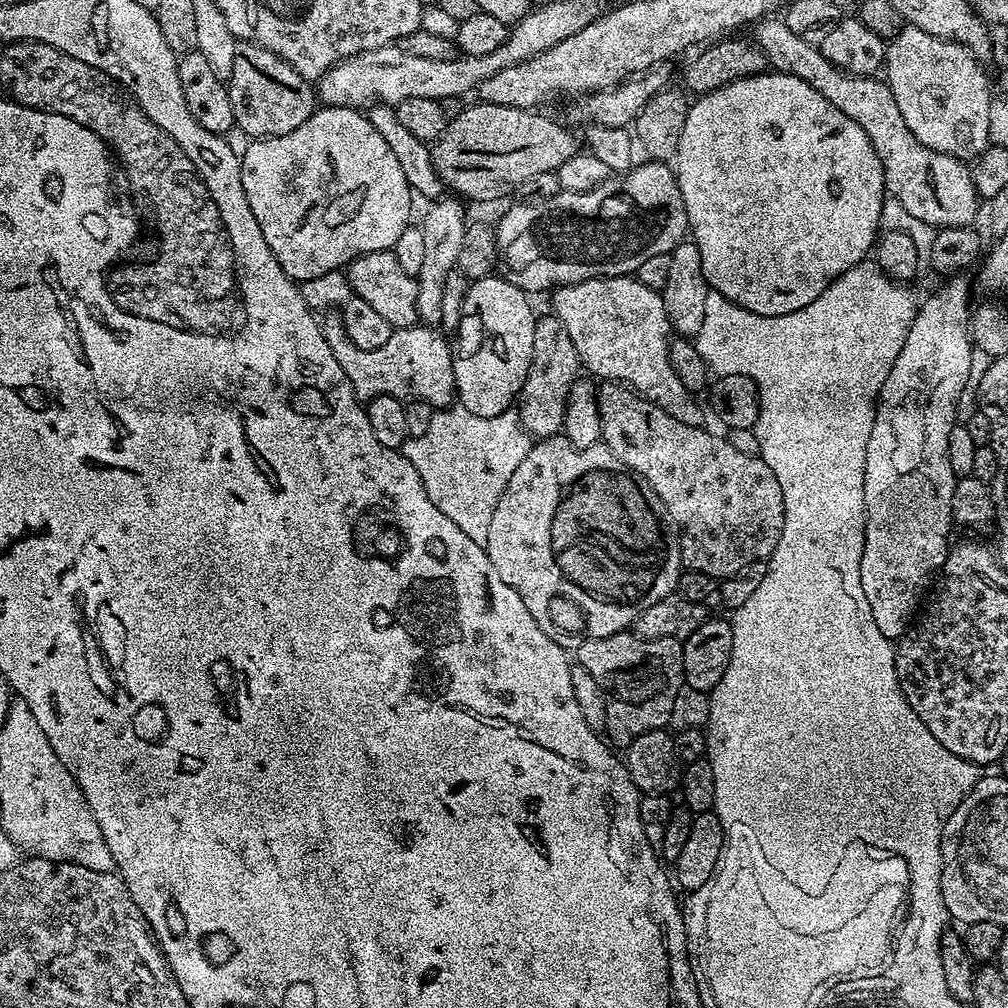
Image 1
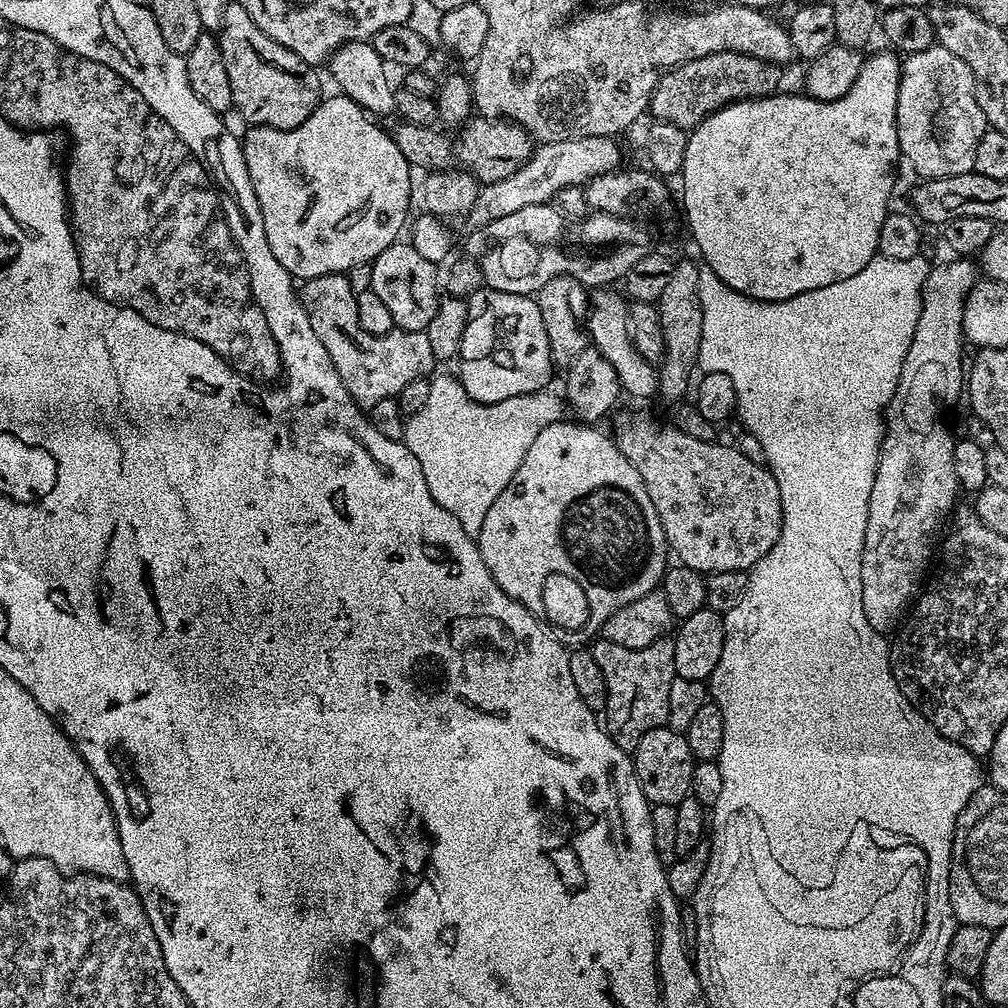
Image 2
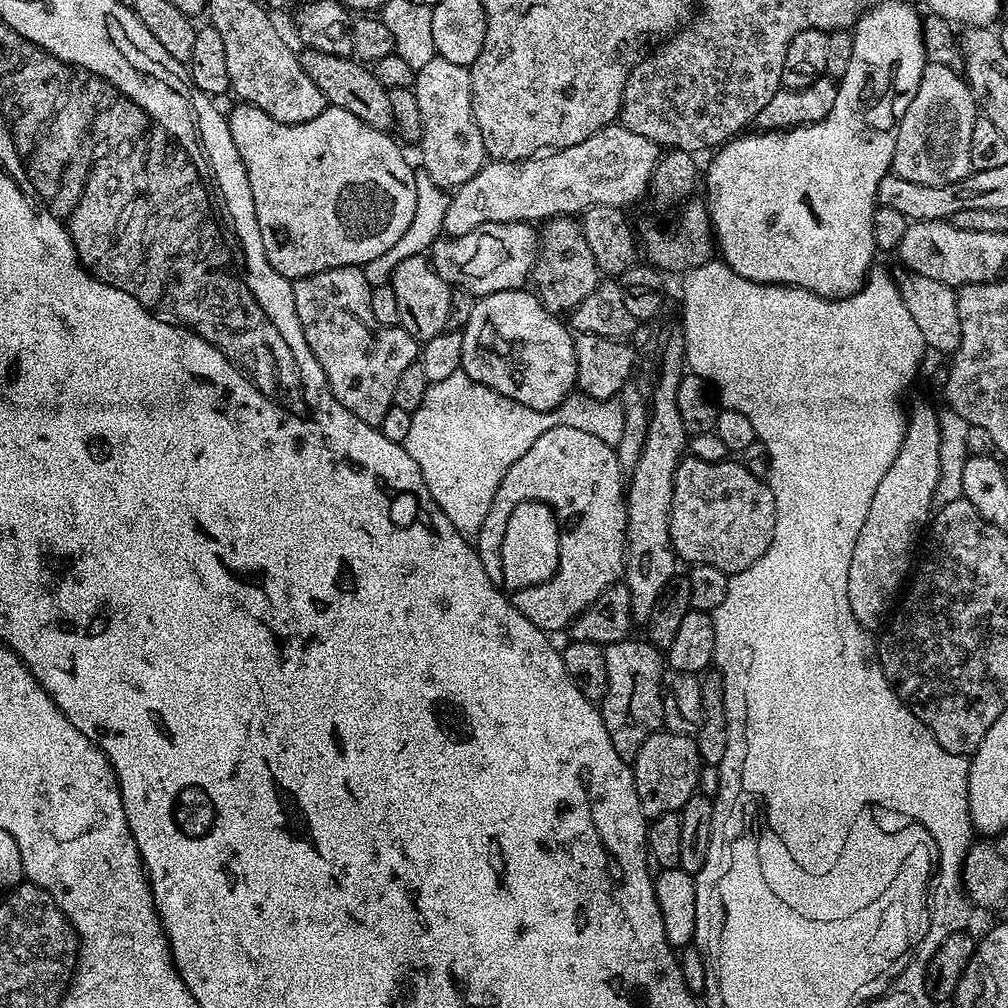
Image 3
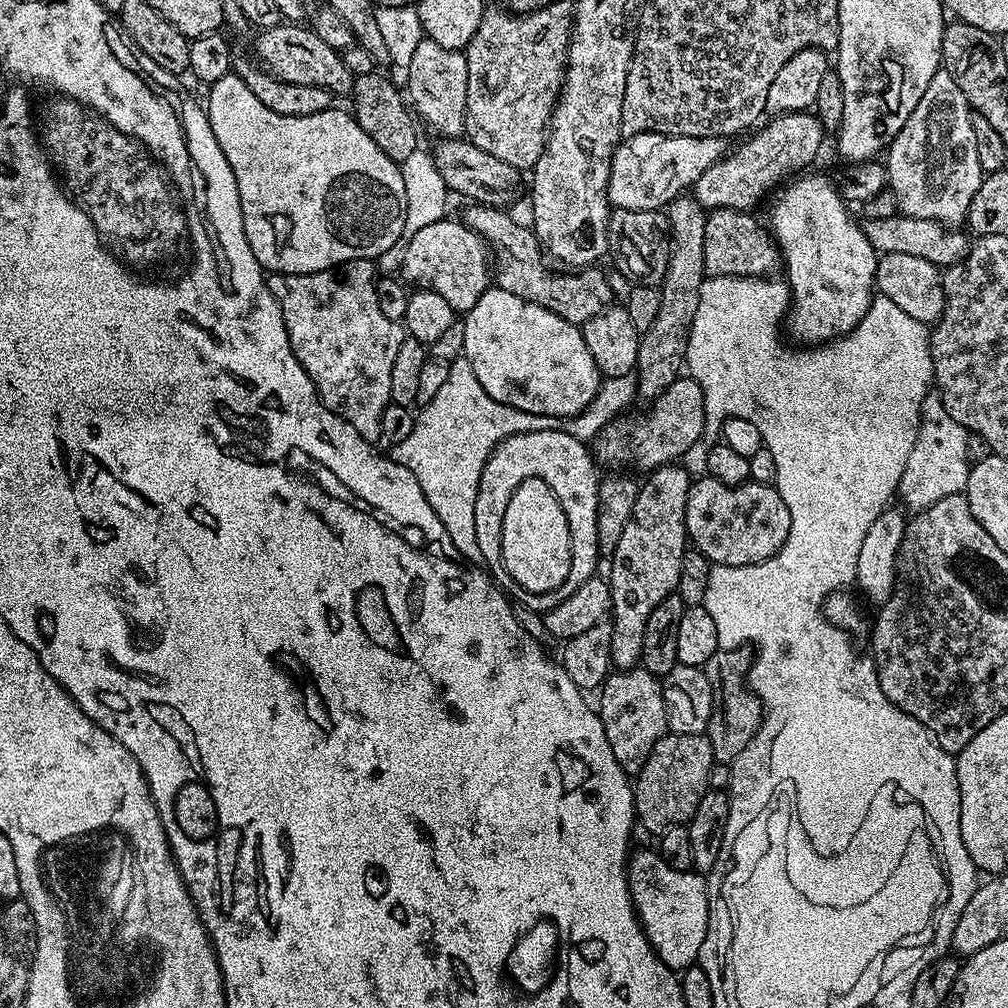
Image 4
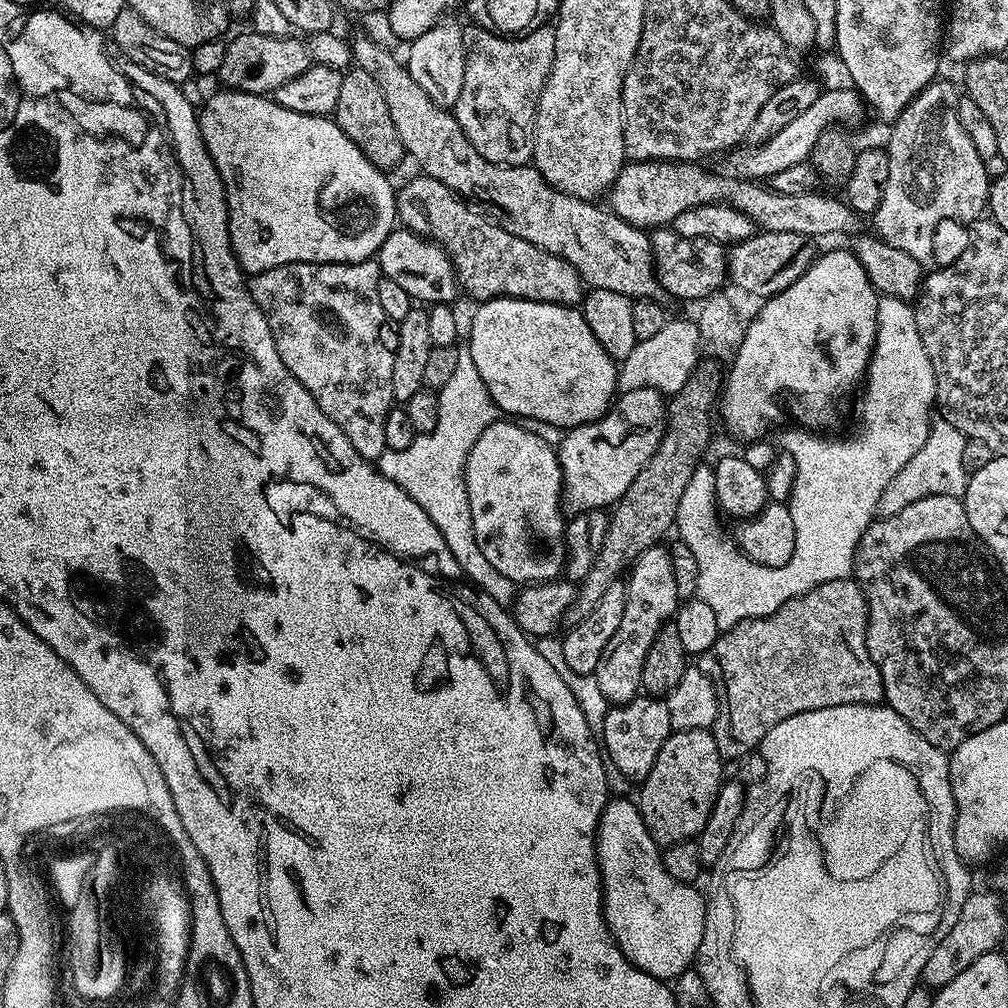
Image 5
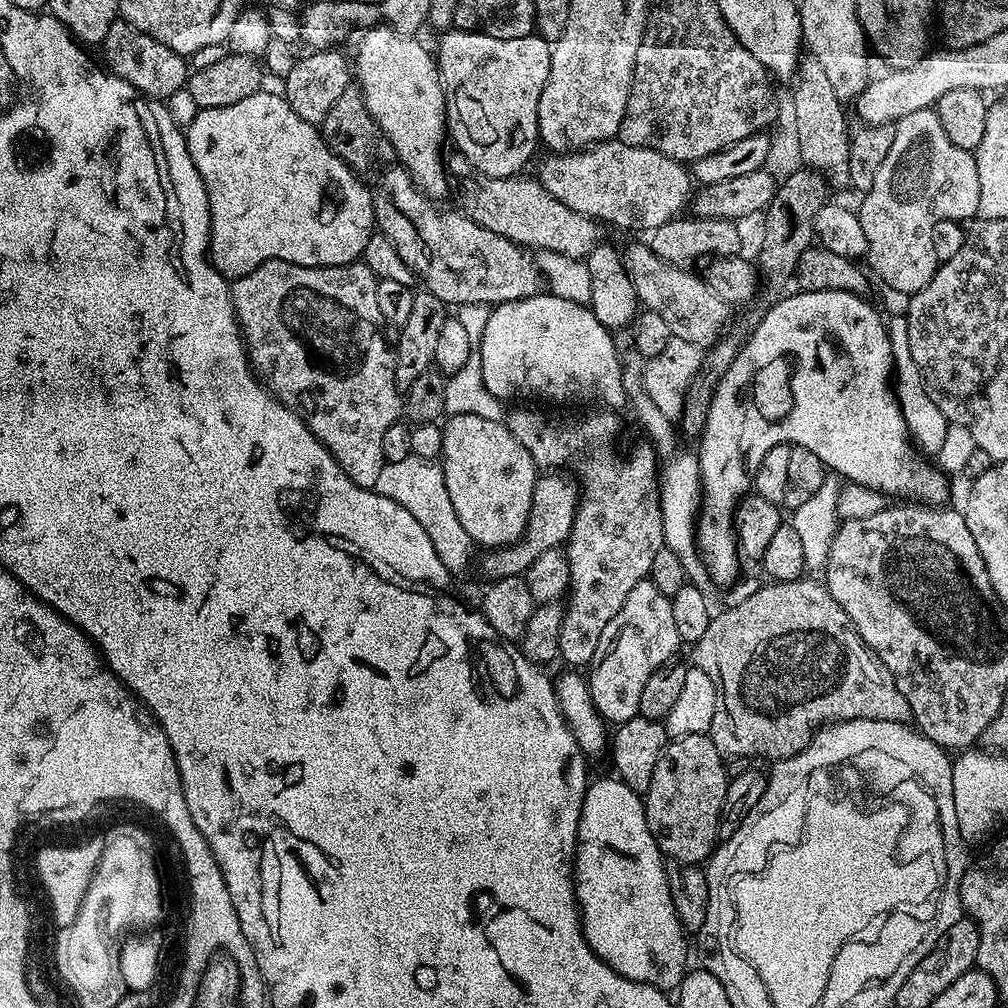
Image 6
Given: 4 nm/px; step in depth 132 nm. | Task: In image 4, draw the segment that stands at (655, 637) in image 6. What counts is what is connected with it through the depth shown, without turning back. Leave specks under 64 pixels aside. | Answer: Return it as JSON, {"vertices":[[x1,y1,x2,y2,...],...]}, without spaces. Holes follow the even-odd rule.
{"vertices":[[679,463,664,464,660,468,651,469,648,481,640,484,640,493,632,516,626,522,626,530,622,530,622,538,618,538,618,546,610,557,612,569,606,572,606,579,612,591,612,610,610,623,612,626,612,641,610,654,612,668,623,670,635,668,641,663,642,638,645,637,646,622,654,608,668,595,675,593,678,574,682,574,682,558,690,541,688,531,684,525,686,514,686,498,690,487,690,475]]}

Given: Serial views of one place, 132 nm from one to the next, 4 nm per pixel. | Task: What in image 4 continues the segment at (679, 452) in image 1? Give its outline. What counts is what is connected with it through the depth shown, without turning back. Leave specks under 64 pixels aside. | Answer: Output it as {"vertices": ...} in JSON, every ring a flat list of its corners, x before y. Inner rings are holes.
{"vertices":[[701,476,701,480,691,481,684,515,684,525,695,551,713,564,750,566,782,550,786,534,790,534,790,510,786,510,786,502,782,502,777,488,753,482,723,484,713,476]]}

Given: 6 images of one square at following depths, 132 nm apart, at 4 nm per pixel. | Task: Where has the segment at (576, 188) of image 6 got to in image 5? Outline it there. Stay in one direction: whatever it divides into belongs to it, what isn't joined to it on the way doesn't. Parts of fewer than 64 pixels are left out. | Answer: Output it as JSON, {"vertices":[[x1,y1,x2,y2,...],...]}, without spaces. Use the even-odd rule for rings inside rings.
{"vertices":[[637,160,625,163,606,193,606,204,626,223,643,230,671,225,678,214,703,204,729,204,746,214,757,229,782,234,855,237,861,231,862,218,843,199,822,196,818,190,802,194,778,194,755,180,735,180,719,171,703,172,688,162],[764,187,764,188,763,188],[608,200,608,201,607,201]]}

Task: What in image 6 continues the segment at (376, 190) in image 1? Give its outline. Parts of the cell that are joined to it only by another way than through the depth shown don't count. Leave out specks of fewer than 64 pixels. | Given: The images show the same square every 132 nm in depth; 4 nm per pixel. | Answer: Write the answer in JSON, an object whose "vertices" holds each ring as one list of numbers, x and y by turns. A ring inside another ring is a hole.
{"vertices":[[261,90,250,94,250,98,242,98,242,102,234,102,234,106,222,106,221,108,199,109,196,117,186,127,186,139,190,158,206,186,206,194,210,202,210,238,208,239,208,255,212,265,231,282,250,274,250,270,258,270,262,262,271,260,285,260,298,266,310,266,311,268,329,268,330,266,342,266,343,264,357,263,364,255,364,247,372,237,376,228,376,201,371,187,367,188,365,181,352,171,338,154,334,154,326,146,321,129,317,125,305,122,290,110,290,106,284,101,279,91,267,92]]}

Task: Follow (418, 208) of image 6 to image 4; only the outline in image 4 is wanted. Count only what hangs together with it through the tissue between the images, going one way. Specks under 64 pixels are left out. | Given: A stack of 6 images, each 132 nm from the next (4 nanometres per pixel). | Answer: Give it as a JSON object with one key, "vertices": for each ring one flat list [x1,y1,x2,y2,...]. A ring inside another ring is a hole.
{"vertices":[[475,202,467,206,469,208,462,215,462,222,477,232,494,253,494,280,499,288,506,290,506,294,518,294,518,298,534,302,558,314,558,318,566,318,566,322,577,326,583,326,590,318,602,314,613,303,612,288,607,278,599,272,599,267,551,272,546,253,531,227,524,225,523,228,510,213,503,212,500,206]]}

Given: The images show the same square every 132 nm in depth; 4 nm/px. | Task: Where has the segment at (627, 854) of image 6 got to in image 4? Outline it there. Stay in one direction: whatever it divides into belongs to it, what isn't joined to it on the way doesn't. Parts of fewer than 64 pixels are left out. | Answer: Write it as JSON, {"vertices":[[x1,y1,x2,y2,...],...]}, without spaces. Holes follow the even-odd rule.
{"vertices":[[644,848,641,852,633,851,628,857,628,889,632,895,632,905,636,907,636,916,640,920,640,924,644,927,644,933,648,935,648,940,652,943,652,949,658,954,658,958,663,964,673,970,685,970,697,963,699,951,702,949,702,942,706,942,706,938,710,935,708,931,708,911,713,901,710,899,710,884,708,884,703,875,695,870,683,872,682,870,674,870,674,866,670,866,663,858,660,857,659,851]]}

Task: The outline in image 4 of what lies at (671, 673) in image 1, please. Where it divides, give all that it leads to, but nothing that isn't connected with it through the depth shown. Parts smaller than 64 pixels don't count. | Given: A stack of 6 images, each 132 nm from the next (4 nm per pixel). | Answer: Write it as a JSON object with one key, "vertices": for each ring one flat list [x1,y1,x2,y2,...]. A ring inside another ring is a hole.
{"vertices":[[643,666,616,670,604,681,598,695,600,721,606,730,606,742,610,742,614,758,618,758,618,766,622,766,624,772,638,774,646,758,650,758,650,750,654,750,656,743,669,731,661,677]]}

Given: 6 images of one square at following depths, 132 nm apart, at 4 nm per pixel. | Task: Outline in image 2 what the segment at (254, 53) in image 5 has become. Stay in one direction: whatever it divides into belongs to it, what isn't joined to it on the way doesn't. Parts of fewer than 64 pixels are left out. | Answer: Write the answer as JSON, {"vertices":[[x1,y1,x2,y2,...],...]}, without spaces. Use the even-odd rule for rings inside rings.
{"vertices":[[472,118,459,129,460,132,453,142,450,137,436,132,435,127,414,126,413,124,397,123,396,129,391,129,392,141,402,150,406,162,413,169,419,170,444,170,449,167,452,152,463,171,475,176,481,185,493,184,506,178,522,167,532,156,534,141,525,128,511,122,502,120,485,120]]}

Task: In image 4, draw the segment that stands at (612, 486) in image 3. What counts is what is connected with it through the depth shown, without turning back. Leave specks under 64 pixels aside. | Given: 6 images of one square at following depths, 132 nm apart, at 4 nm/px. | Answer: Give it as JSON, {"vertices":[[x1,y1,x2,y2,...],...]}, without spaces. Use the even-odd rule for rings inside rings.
{"vertices":[[534,430,514,434,502,441,490,454,482,470,478,502,474,502,478,550,482,550,483,567,488,575,516,604,525,604,527,608,543,614,558,606,558,602,570,598,572,588,565,586,534,594,530,590,522,590,522,586,518,586,518,582,514,582,514,578,506,574,502,562,502,518,514,490,518,490,518,486,526,482,526,478,542,478,548,483,550,490,554,490,554,494,560,499,560,505,566,514,566,526,570,526,570,554,573,561,585,560,592,564,601,559,596,542,596,513,600,506,600,499,596,497,600,489,596,468,598,469,598,464,589,445,558,430]]}

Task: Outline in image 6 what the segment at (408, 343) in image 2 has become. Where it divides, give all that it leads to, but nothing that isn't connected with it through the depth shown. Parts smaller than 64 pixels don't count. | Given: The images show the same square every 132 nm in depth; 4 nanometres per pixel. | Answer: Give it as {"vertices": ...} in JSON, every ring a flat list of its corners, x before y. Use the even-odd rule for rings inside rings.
{"vertices":[[271,260,262,262,258,270,250,270,242,278,231,281,232,305,236,311,236,320,240,323,240,331,248,349,248,358,255,375,259,377,265,388,276,397,280,403,297,412,304,419,304,425,330,450,330,454,346,470,346,474,354,483,363,488,375,489,378,473,386,463,382,454,382,434,390,430,402,416,402,392,396,387,396,353,393,345,388,344,382,327,384,319,382,310,378,310,378,290,376,289,376,275,362,262,330,266,329,268,311,268,298,266,285,260]]}

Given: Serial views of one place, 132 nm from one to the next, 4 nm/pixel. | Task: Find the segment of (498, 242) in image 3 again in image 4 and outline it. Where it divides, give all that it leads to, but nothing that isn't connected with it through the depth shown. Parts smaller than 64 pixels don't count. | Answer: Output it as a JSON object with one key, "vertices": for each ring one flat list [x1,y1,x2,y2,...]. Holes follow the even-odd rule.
{"vertices":[[443,218,406,241,399,275,417,289,442,294,453,313,467,314,490,287,490,249,484,239,459,219]]}

